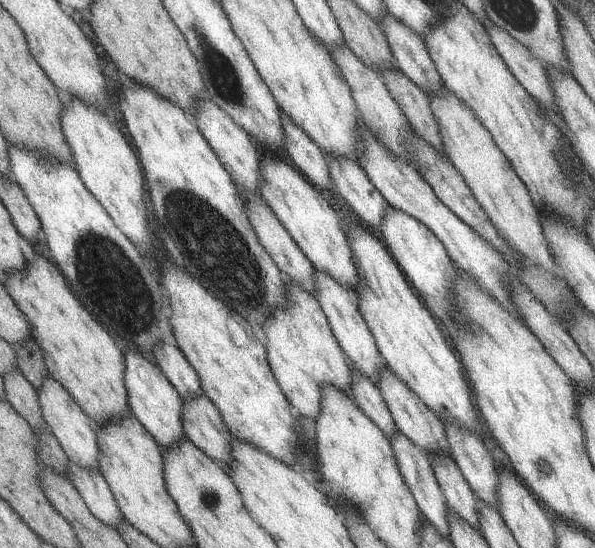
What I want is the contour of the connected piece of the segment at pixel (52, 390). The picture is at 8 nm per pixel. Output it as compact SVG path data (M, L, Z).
M50 375L41 381L41 386L37 389L37 396L41 416L46 427L56 436L69 461L89 470L99 471L97 462L99 454L97 446L98 425L84 413L84 410L72 399L68 391Z

